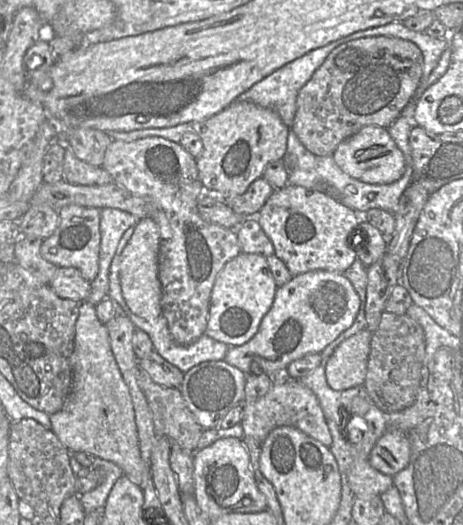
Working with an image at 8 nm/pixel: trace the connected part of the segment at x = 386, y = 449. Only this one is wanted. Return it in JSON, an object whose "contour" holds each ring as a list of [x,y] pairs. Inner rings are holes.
{"contour":[[[388,430],[372,448],[369,462],[381,473],[394,476],[407,466],[409,453],[406,435],[400,430]]]}

